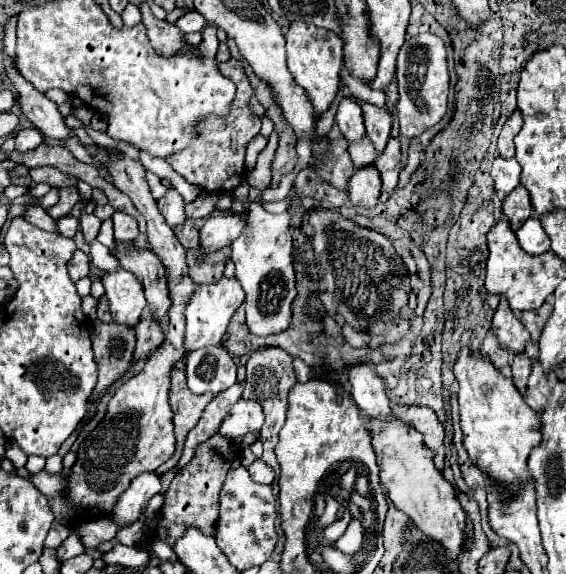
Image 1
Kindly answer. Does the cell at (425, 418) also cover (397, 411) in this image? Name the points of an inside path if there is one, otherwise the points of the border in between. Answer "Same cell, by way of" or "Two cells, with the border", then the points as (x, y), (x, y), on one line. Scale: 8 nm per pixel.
Same cell, by way of (409, 416)

